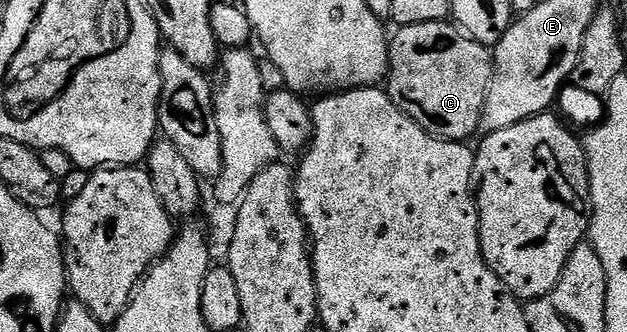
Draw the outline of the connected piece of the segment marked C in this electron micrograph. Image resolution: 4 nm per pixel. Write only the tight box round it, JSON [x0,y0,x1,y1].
[387,20,493,142]

